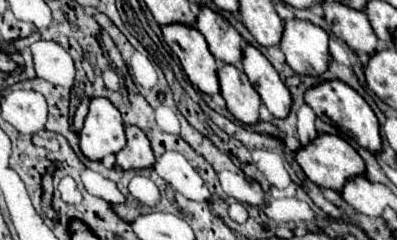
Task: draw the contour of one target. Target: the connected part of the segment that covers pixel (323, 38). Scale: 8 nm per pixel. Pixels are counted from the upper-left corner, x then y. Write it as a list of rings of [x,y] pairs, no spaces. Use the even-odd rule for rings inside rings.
[[[291,18],[285,20],[283,38],[279,42],[287,64],[297,74],[319,76],[329,64],[329,36],[323,28],[311,24],[309,20]]]

